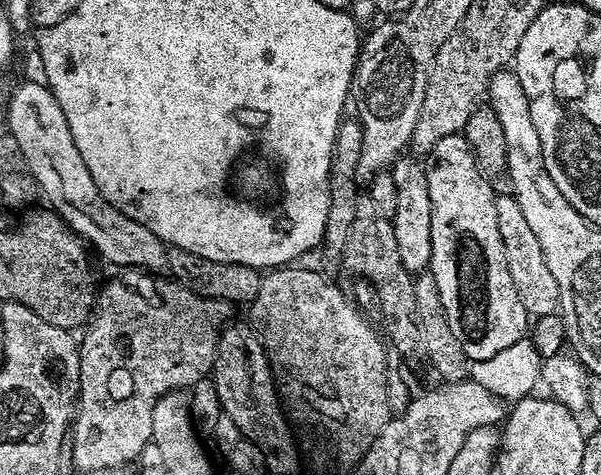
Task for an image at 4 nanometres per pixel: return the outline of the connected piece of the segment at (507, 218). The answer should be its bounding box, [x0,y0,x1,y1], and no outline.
[495,193,559,316]

